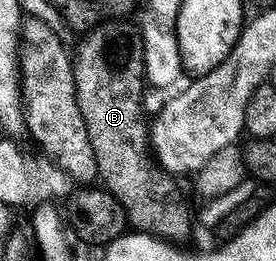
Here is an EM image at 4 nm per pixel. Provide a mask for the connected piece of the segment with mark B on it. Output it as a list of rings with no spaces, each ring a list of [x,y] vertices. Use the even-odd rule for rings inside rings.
[[[117,22],[97,25],[75,52],[77,101],[87,122],[91,150],[95,150],[97,175],[104,191],[121,203],[126,221],[138,233],[149,233],[162,242],[181,242],[177,240],[192,234],[195,216],[189,213],[189,204],[173,181],[176,179],[154,159],[151,132],[141,114],[141,95],[147,89],[142,49],[121,27],[125,26]]]

